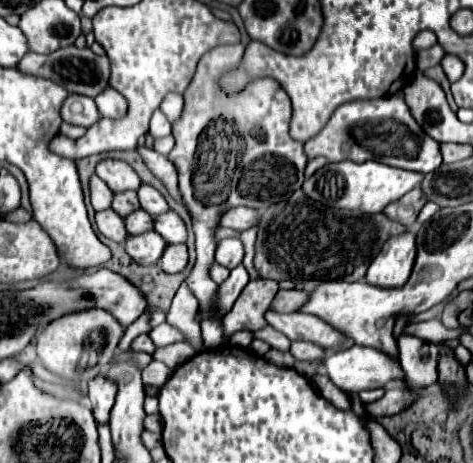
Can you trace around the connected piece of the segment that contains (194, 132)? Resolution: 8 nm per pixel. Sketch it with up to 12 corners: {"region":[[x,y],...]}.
{"region":[[243,44],[199,60],[167,156],[193,216],[185,284],[209,310],[217,218],[299,190],[291,102],[217,80]]}

